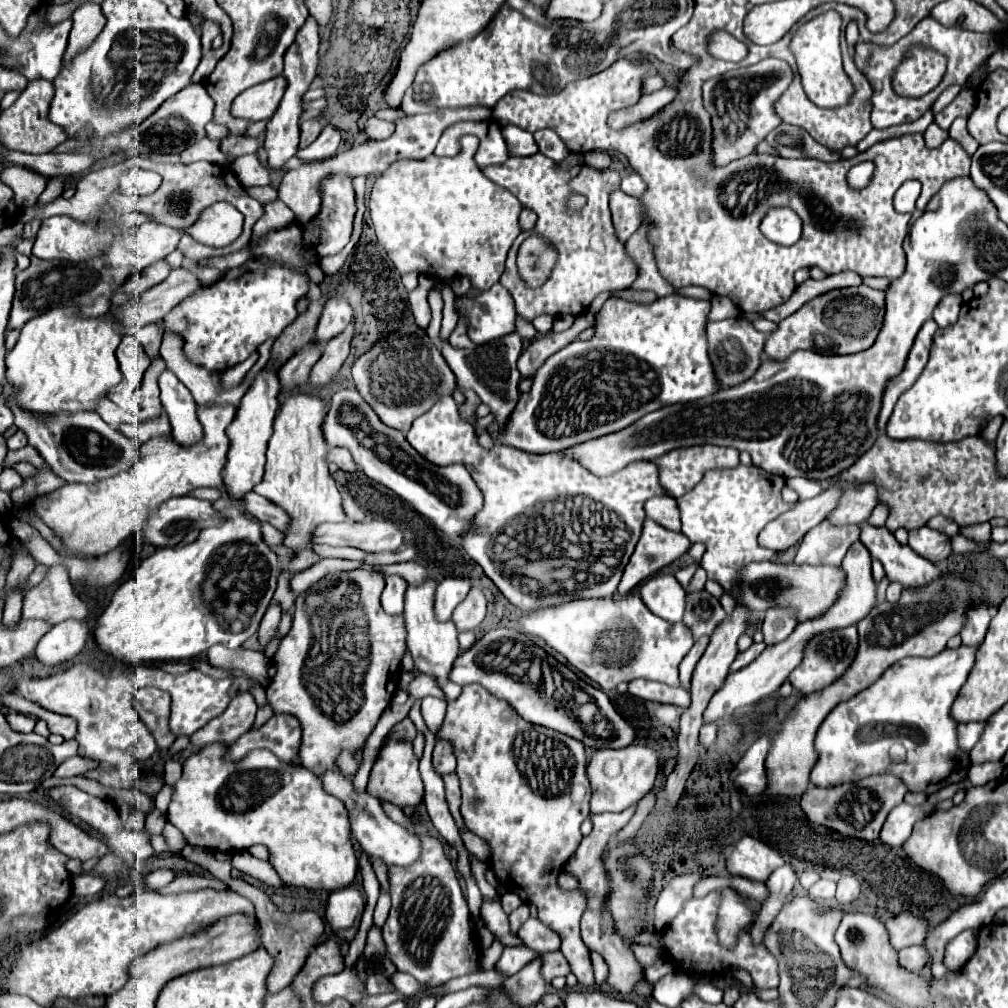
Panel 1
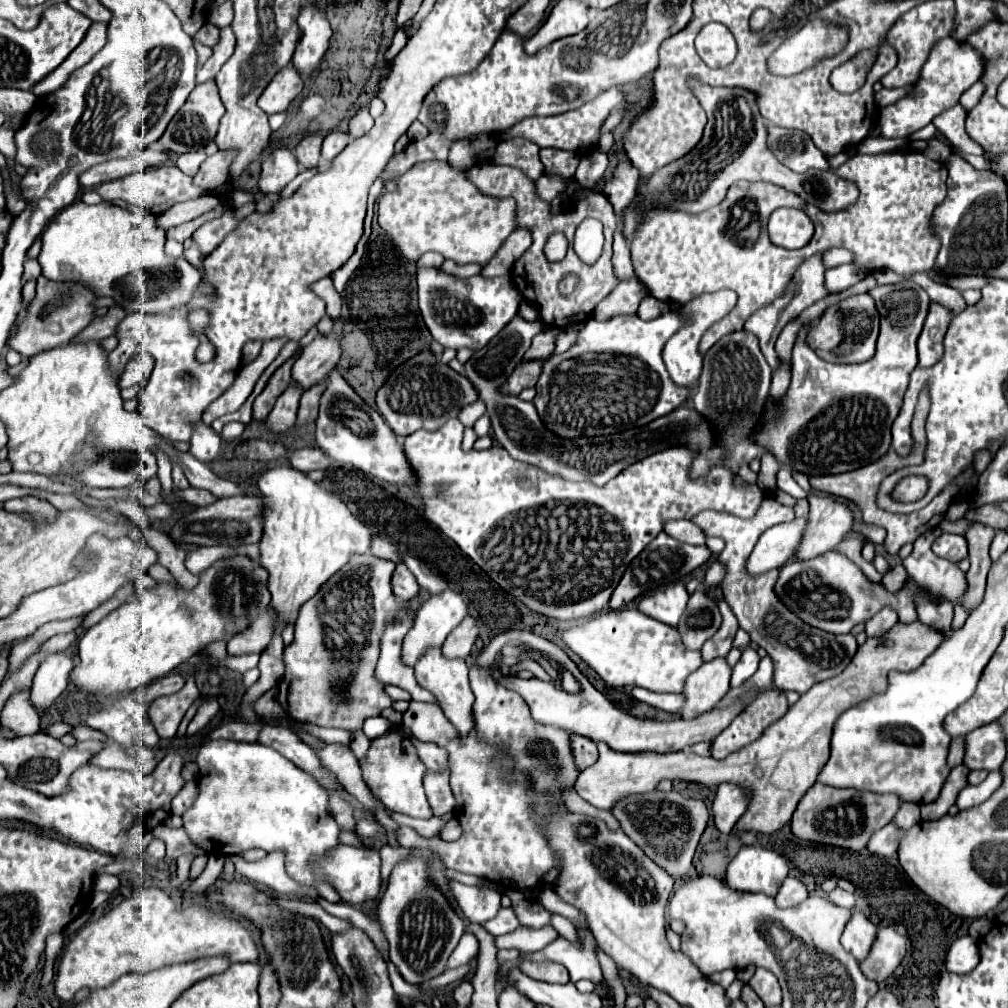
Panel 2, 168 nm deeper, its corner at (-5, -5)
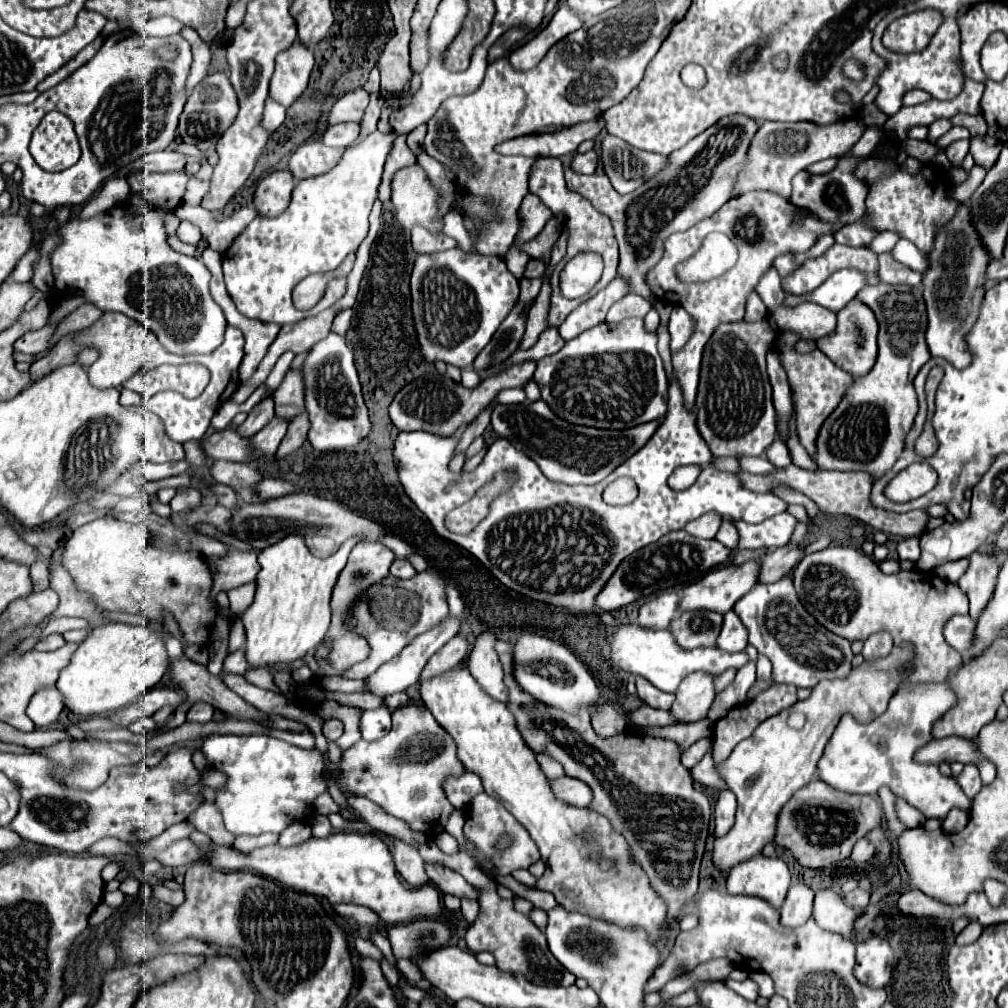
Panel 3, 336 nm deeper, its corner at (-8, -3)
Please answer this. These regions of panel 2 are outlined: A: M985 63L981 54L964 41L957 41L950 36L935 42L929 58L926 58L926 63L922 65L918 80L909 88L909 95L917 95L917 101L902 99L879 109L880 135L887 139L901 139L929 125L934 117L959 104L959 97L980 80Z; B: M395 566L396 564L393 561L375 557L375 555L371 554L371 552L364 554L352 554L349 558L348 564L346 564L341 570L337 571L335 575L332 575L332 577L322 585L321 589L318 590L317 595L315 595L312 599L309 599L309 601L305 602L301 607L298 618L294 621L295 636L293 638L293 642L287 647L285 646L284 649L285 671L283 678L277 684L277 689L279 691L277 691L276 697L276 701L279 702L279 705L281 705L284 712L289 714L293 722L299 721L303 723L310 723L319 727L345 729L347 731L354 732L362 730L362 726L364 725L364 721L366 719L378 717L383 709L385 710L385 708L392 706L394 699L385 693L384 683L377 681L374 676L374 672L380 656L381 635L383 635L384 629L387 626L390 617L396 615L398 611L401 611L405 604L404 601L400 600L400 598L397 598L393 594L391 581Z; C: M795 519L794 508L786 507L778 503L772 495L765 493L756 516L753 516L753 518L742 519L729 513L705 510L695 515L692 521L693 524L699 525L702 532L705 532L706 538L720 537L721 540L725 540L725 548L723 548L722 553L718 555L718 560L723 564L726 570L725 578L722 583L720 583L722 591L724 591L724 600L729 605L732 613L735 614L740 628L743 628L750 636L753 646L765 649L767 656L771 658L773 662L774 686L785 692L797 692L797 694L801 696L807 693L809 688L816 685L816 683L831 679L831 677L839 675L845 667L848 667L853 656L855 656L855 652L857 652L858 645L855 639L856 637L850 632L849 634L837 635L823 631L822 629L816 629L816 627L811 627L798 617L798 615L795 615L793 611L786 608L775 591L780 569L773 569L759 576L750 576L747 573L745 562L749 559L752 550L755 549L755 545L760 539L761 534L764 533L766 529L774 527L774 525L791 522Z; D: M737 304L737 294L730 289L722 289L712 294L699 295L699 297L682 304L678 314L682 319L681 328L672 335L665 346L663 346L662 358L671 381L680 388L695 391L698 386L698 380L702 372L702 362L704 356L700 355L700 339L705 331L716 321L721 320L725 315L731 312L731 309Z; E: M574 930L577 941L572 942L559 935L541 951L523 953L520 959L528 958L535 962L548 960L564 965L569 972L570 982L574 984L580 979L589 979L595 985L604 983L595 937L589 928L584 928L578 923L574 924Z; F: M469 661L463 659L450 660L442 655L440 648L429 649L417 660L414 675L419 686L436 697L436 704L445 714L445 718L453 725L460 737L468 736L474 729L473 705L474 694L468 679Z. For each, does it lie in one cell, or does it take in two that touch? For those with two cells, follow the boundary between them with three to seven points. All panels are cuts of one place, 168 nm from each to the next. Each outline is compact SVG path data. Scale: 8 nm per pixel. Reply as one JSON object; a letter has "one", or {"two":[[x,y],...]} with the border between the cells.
{"A":"one","B":"one","C":"one","D":"one","E":"one","F":"one"}

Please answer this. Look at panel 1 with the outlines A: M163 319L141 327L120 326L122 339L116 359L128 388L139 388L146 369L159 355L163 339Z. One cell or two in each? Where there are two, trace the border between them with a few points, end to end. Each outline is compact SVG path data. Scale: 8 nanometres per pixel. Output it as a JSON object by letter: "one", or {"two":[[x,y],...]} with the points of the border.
{"A":{"two":[[122,335],[126,333],[133,335],[152,361]]}}

